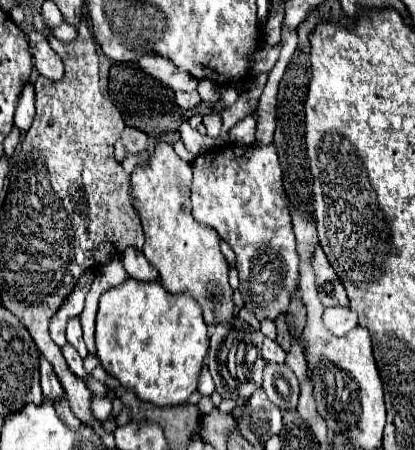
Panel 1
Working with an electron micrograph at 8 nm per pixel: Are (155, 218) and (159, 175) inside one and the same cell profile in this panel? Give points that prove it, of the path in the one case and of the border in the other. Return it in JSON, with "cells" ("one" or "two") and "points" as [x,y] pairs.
{"cells":"one","points":[[161,188]]}

